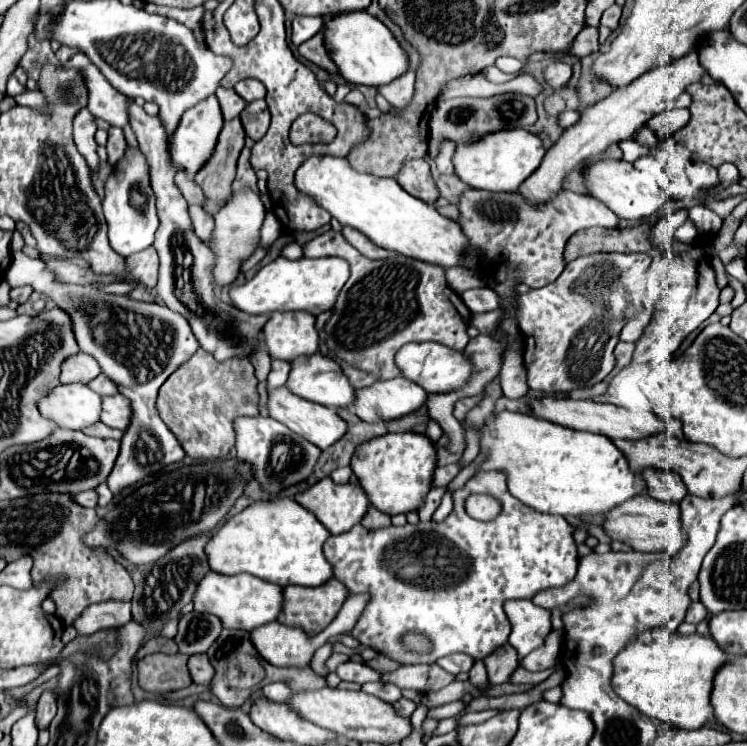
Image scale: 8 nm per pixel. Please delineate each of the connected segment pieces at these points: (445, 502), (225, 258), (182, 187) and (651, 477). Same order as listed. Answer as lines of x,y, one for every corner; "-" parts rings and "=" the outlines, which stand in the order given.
446,490
446,492
444,492
444,496
442,496
442,504
440,504
440,506
438,506
438,510
434,512
432,520
442,522
450,512
452,512
452,492
450,492
450,490
=
242,188
238,192
232,192
232,198
216,212
214,222
216,226
212,230
212,238
206,244
216,256
216,264
212,270
214,286
230,286
240,276
242,262
246,262
258,248
260,228
264,222
264,204
260,202
258,194
254,194
254,190
=
178,170
178,174
176,174
176,186
178,186
178,190
182,192
182,196
186,198
188,204
200,204
200,206
204,204
202,190
198,188
198,184
192,178
186,176
184,170
=
646,470
644,480
648,484
648,494
662,502
678,502
680,504
682,498
688,494
680,476
666,472
666,470

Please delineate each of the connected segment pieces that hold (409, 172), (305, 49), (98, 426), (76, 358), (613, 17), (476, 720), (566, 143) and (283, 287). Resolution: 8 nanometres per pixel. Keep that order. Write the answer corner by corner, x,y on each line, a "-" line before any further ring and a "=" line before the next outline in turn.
426,160
404,162
402,172
398,172
396,180
402,188
406,188
408,194
424,200
426,204
434,204
438,200
438,188
432,180
430,166
=
316,34
316,36
310,38
308,42
304,42
304,44
298,48
298,52
300,52
302,58
306,58
306,60
310,60
312,64
320,66
320,68
326,70
330,76
336,76
336,74
338,74
334,62
330,60
330,56
328,56
328,52
326,52
326,48
324,48
322,34
=
96,422
94,426
88,426
84,432
86,432
86,434
102,434
104,438
108,438
108,436
112,436
112,438
116,438
116,436
122,436
122,432
120,432
120,430
112,430
112,428
104,426
102,422
=
78,352
70,358
66,358
66,362
62,362
62,370
60,370
60,382
62,384
70,384
70,382
90,382
92,378
96,378
100,374
100,366
98,362
84,352
=
613,4
602,14
600,24
602,26
608,26
610,30
616,30
618,28
618,22
620,22
620,16
622,16
622,8
618,4
=
484,710
484,712
470,712
470,714
464,714
460,718
458,724
480,724
480,722
486,722
490,720
492,716
500,714
500,710
=
694,50
666,66
652,68
650,72
646,72
640,78
636,78
634,82
630,82
630,86
618,88
608,98
582,110
580,122
576,126
572,126
570,130
562,132
560,140
550,150
546,150
546,154
542,158
542,166
538,166
538,170
534,170
534,174
530,178
526,178
526,182
522,182
518,192
532,202
546,202
550,196
554,196
562,188
562,180
570,170
582,166
582,162
584,164
590,162
600,152
604,152
612,142
630,138
652,116
672,108
674,100
684,92
684,88
688,84
700,82
702,74
704,74
704,68
700,66
698,52
=
276,258
274,262
262,266
258,274
240,284
230,288
230,298
234,306
248,314
272,314
276,310
290,312
290,310
306,310
314,316
320,312
332,310
334,302
350,276
350,266
342,258

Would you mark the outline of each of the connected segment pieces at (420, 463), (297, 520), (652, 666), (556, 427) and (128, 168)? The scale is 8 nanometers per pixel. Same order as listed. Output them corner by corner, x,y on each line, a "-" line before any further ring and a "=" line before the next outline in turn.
388,432
356,446
350,468
356,474
358,484
370,498
372,506
390,516
406,514
410,510
420,510
424,504
424,496
430,490
432,474
436,468
436,450
424,434
=
258,500
218,528
214,538
206,544
206,560
210,562
210,570
218,574
248,572
282,588
288,584
320,586
330,580
330,564
322,552
328,536
328,530
316,516
296,500
=
660,626
660,630
644,630
614,658
612,690
648,718
668,722
676,728
696,730
712,718
712,680
718,666
726,660
728,656
718,644
698,632
684,636
676,630
666,630
666,626
=
496,412
486,424
480,428
480,452
484,454
484,462
478,466
478,472
486,470
502,470
506,474
506,486
514,498
522,504
560,516
582,516
582,514
600,514
604,516
608,510
636,496
640,488
636,486
636,478
624,458
624,454
606,438
592,432
578,432
570,428
562,428
560,424
552,424
542,418
534,418
520,412
=
128,146
124,156
114,164
114,172
104,184
104,216
108,222
108,240
116,254
128,256
140,252
154,242
154,232
158,230
156,198
150,188
150,168
146,166
146,156
140,148

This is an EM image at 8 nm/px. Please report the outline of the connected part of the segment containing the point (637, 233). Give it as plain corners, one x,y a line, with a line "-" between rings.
650,224
632,228
586,228
578,230
566,246
566,262
594,252
650,252

